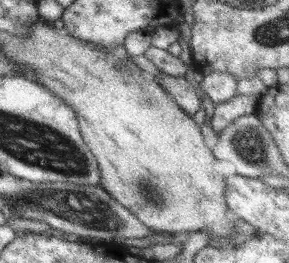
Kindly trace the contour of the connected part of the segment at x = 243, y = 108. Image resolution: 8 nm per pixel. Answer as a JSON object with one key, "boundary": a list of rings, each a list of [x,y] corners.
{"boundary":[[[235,95],[229,101],[215,106],[211,127],[220,132],[232,122],[243,117],[254,117],[261,95]]]}

